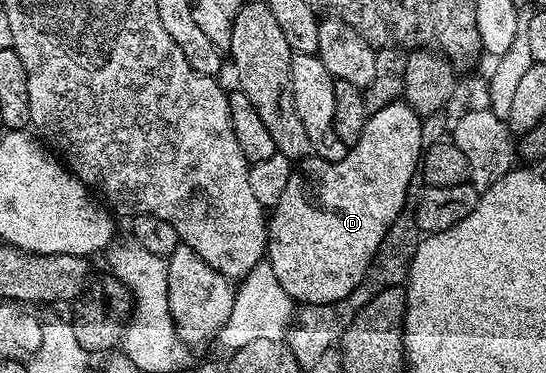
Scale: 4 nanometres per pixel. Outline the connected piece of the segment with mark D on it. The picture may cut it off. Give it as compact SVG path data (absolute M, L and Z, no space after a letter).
M406 103L382 107L382 111L369 116L362 139L349 148L341 161L324 161L313 155L293 168L290 183L286 183L286 191L282 191L282 199L278 199L270 213L266 254L266 260L274 267L274 276L293 302L305 305L334 303L358 287L387 229L405 212L408 184L412 176L417 176L424 149L421 120L420 114Z

